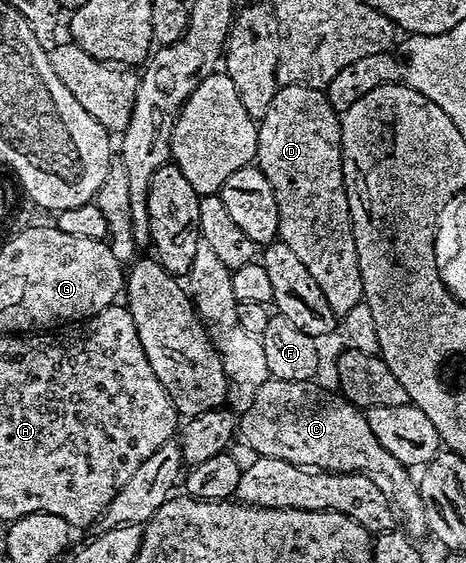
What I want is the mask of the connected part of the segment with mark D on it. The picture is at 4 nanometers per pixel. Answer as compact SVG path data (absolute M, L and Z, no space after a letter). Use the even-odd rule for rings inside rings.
M302 85L277 88L268 112L258 123L256 165L274 189L279 238L318 281L337 315L364 299L349 201L341 169L341 125L323 90Z

